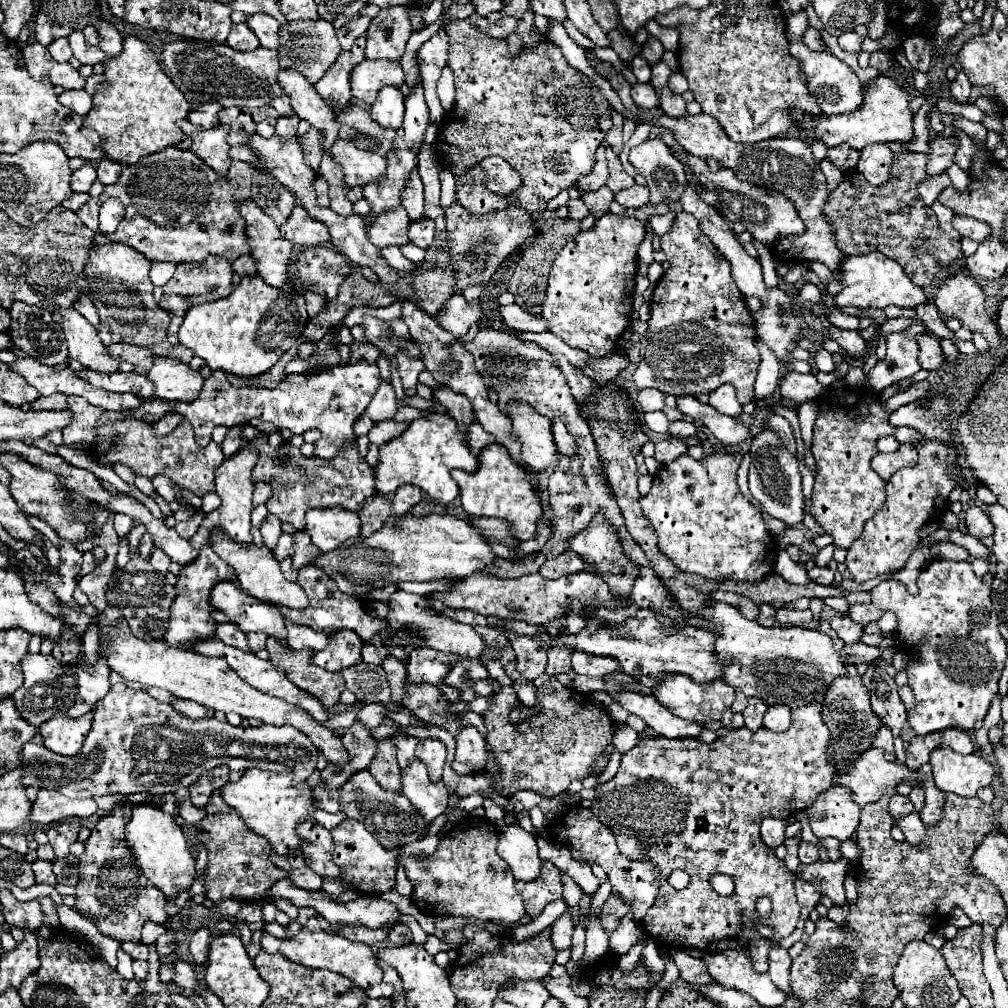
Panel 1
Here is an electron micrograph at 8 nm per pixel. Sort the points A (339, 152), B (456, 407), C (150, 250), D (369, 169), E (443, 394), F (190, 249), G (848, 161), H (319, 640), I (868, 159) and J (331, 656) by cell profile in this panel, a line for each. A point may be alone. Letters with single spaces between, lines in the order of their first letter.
A D
B E
C F
G
H
I
J

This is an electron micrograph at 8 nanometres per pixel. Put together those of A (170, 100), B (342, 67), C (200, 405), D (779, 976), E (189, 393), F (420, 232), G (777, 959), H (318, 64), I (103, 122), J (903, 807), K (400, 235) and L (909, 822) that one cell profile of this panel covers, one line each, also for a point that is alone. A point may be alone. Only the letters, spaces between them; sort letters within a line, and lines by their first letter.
A I
B
C
D G
E
F
H
J
K
L

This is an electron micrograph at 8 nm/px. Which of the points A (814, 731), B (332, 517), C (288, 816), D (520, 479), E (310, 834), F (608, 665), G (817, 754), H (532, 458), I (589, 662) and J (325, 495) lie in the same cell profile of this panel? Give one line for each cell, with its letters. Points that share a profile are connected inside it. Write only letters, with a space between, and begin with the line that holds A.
A G
B
C
D
E
F I
H
J

